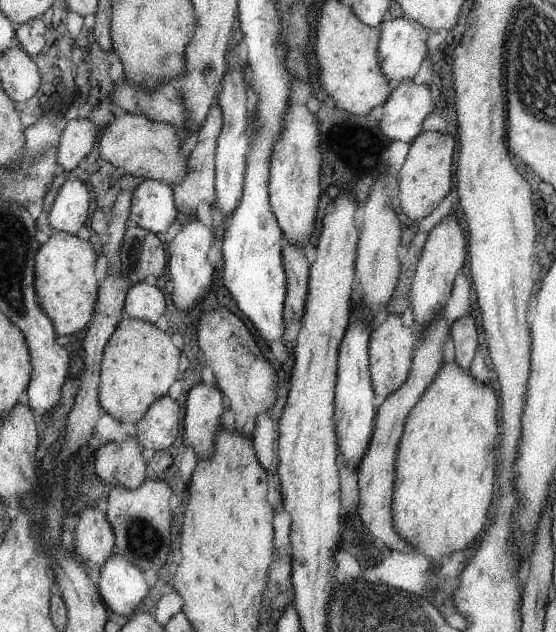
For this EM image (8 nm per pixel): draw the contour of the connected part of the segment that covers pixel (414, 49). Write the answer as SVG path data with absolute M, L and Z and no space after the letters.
M396 17L387 22L383 22L380 26L380 35L378 43L379 63L382 64L382 72L392 88L398 86L403 81L413 81L413 77L417 75L417 71L422 69L423 62L428 57L427 42L428 32L425 27L421 27L419 23L408 20L405 17Z

